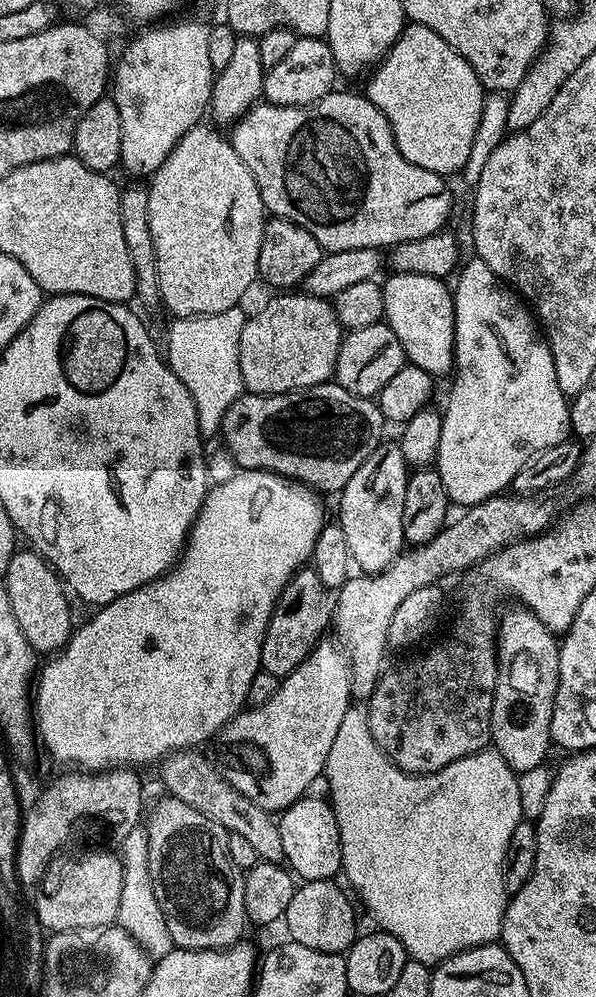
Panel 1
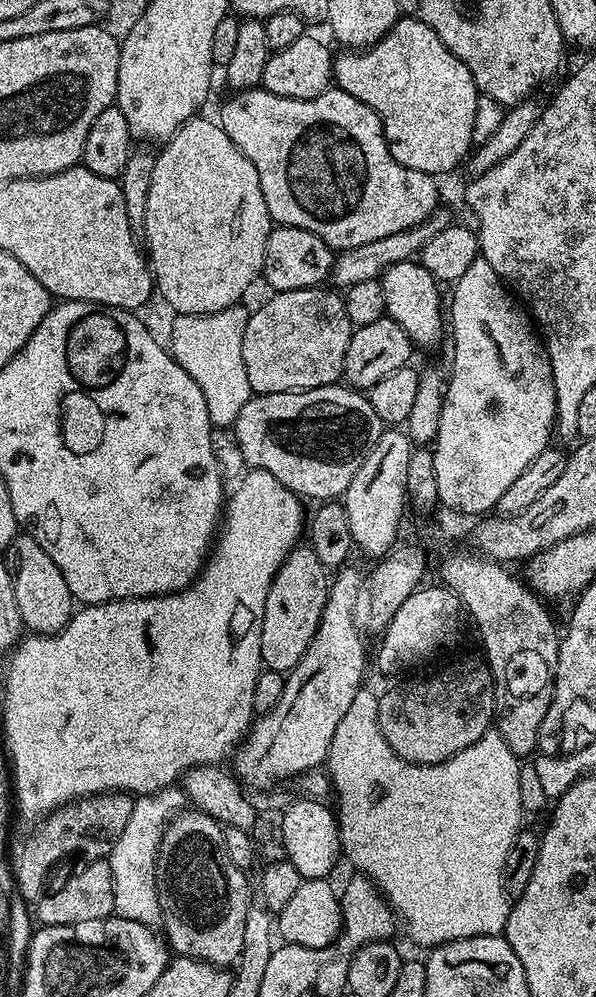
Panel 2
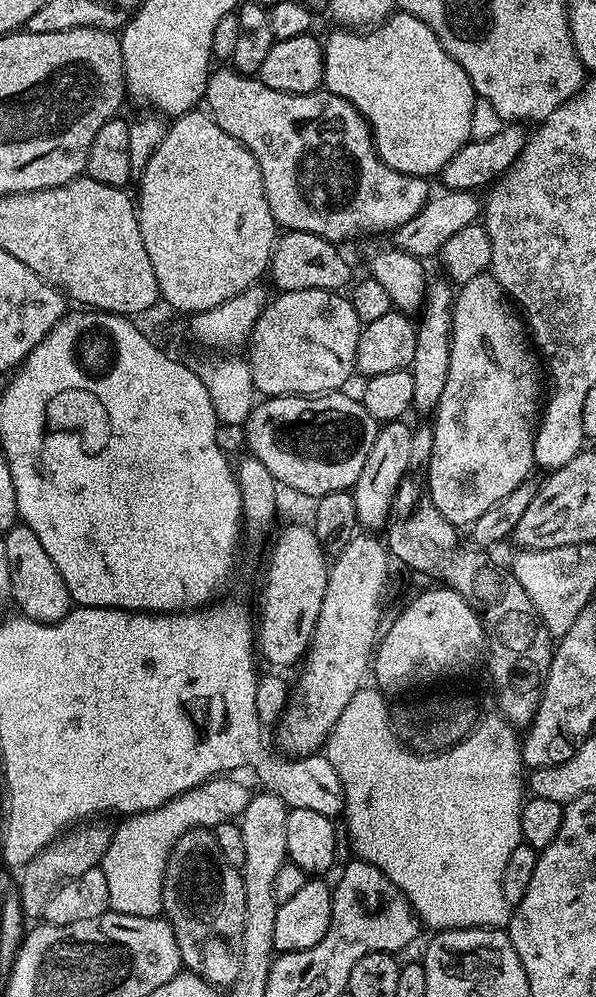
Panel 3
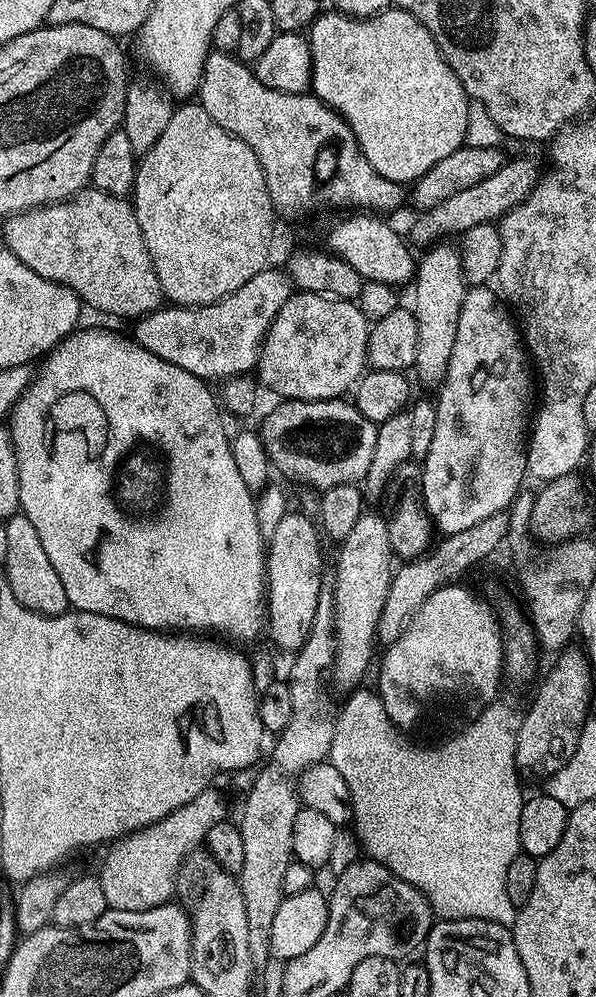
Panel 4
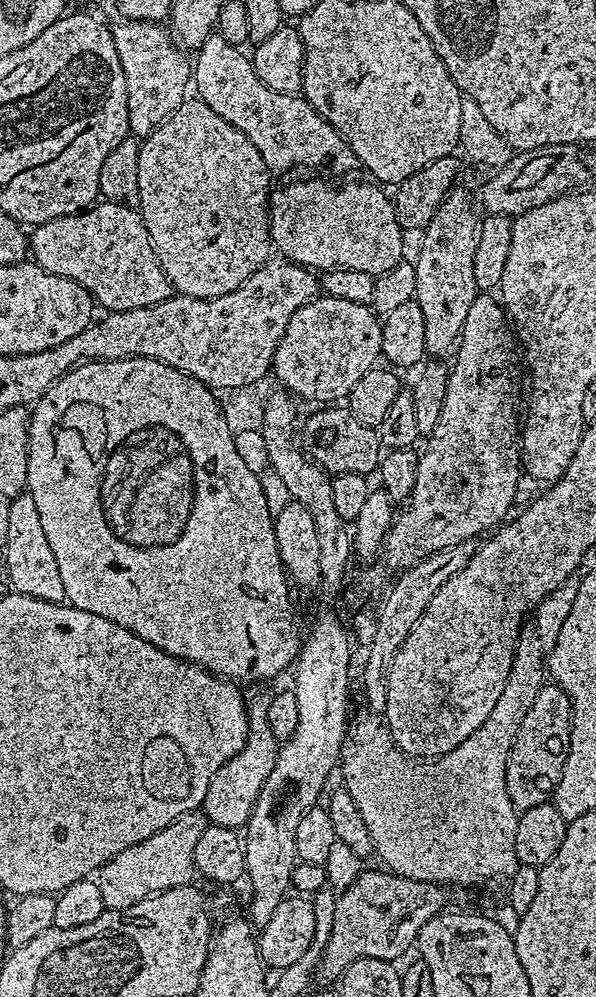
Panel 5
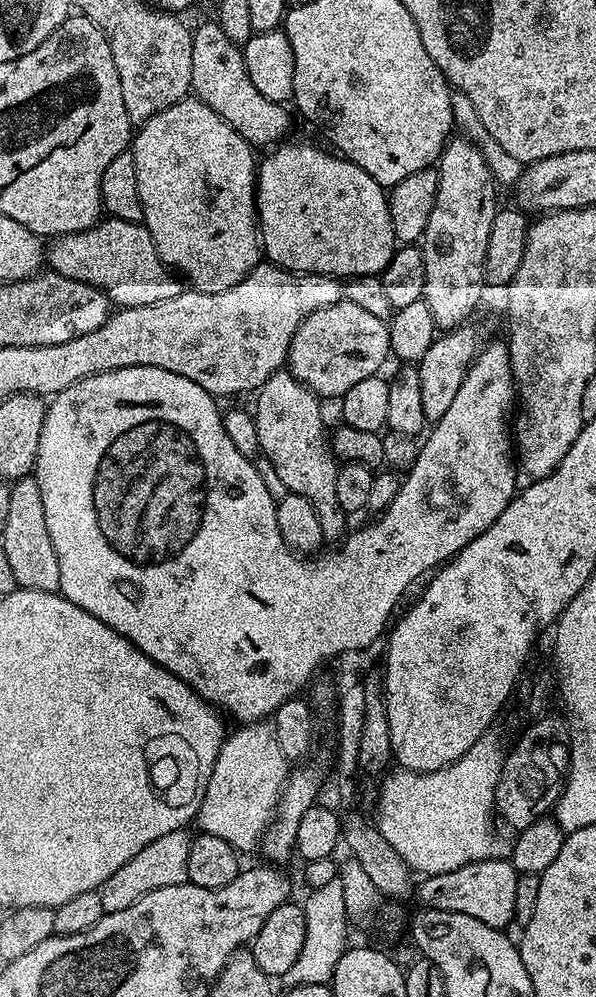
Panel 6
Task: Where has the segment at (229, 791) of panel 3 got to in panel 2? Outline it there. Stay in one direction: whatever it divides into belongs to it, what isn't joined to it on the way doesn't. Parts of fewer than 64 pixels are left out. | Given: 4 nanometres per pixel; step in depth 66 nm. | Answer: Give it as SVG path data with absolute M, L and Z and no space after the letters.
M180 786L163 788L161 792L149 792L133 803L130 822L126 822L126 830L114 842L114 850L107 856L114 878L113 913L130 922L142 922L142 926L159 929L164 923L164 911L158 902L156 889L156 859L162 842L162 834L173 816L185 807L186 797Z

